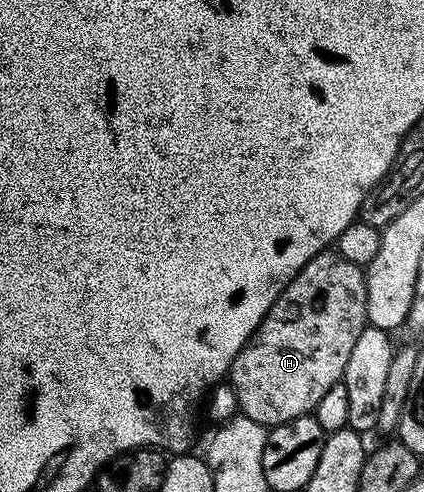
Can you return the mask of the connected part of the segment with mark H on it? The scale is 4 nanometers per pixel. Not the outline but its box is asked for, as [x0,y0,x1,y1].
[227,251,368,425]

